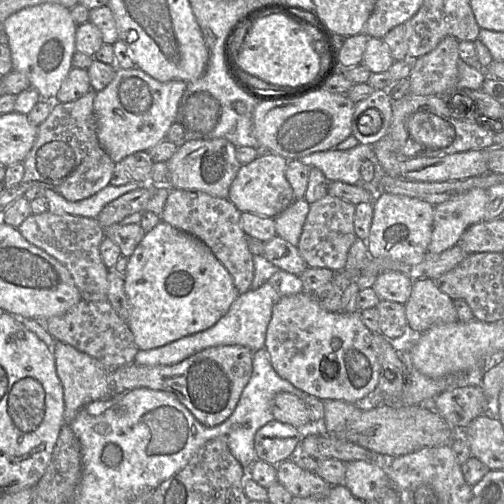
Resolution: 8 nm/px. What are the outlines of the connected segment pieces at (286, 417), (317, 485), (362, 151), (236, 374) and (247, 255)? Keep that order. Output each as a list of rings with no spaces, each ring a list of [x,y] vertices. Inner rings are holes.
[[[278,393],[272,403],[274,420],[289,424],[302,431],[303,435],[327,434],[324,421],[311,422],[303,400],[290,393]]]
[[[290,458],[277,466],[277,479],[293,497],[325,497],[331,485],[316,473],[300,468]]]
[[[359,143],[356,147],[348,150],[319,151],[297,160],[310,168],[320,169],[329,182],[341,181],[350,185],[358,183],[361,179],[360,167],[362,162],[370,160],[374,163],[374,178],[369,183],[362,183],[362,186],[373,194],[383,193],[379,192],[379,182],[385,172],[376,158],[373,145]]]
[[[63,342],[56,343],[53,353],[56,372],[63,386],[65,424],[69,425],[78,412],[92,402],[118,398],[137,388],[148,388],[175,395],[206,427],[223,423],[235,410],[251,377],[254,354],[243,346],[217,346],[170,366],[139,366],[132,362],[120,367],[108,367]]]
[[[172,188],[160,216],[171,226],[182,230],[210,248],[233,279],[238,294],[250,290],[254,277],[253,255],[248,249],[246,234],[240,224],[241,212],[228,198],[218,198],[204,192]]]

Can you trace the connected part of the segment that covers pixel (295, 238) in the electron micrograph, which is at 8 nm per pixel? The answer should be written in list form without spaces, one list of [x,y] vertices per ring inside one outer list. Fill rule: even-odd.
[[[295,199],[275,220],[276,235],[293,246],[298,246],[310,204],[304,199]]]

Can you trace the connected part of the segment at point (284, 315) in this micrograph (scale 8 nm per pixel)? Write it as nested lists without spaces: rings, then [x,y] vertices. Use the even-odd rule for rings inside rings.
[[[303,291],[283,297],[273,306],[264,349],[275,372],[297,389],[322,401],[332,399],[356,404],[371,397],[379,381],[380,364],[372,349],[372,335],[362,322],[359,310],[329,312],[322,308],[318,297]]]

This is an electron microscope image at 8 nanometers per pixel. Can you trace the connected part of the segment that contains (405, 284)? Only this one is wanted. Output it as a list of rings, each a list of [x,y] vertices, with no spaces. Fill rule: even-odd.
[[[386,271],[377,276],[372,289],[380,300],[405,304],[411,295],[413,282],[401,272]]]

